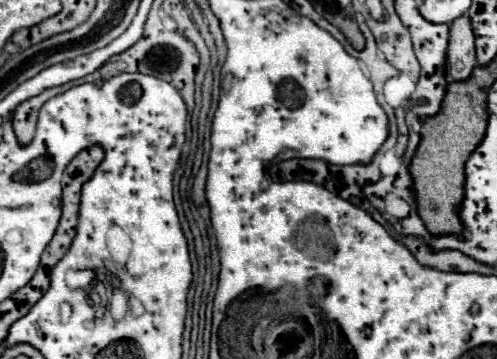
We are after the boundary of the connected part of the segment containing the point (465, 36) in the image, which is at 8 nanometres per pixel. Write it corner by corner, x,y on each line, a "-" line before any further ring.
460,16
450,24
448,40
448,72
454,80
466,80
476,66
474,32
468,16

